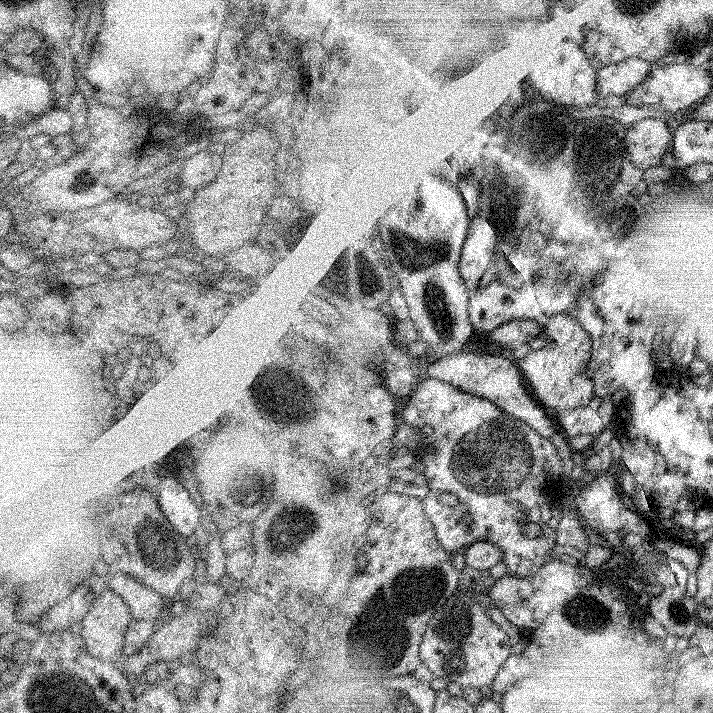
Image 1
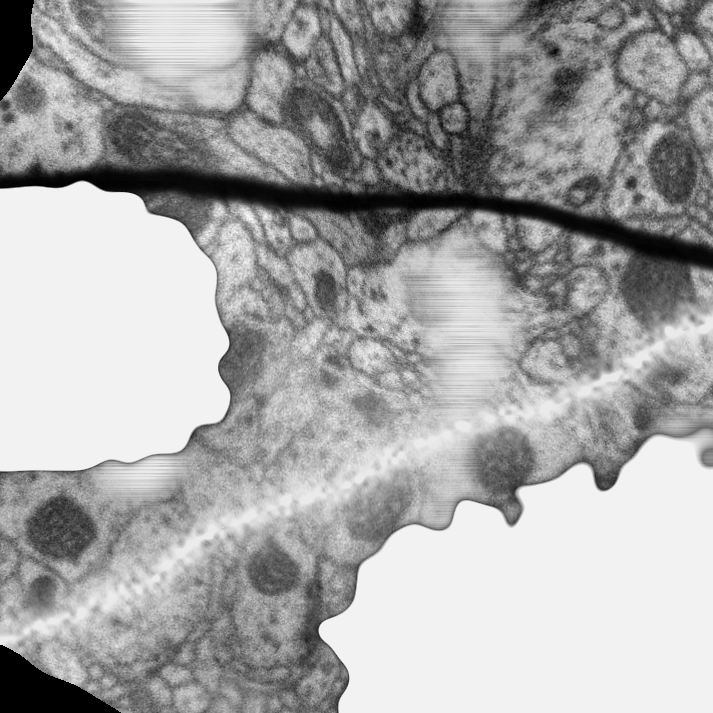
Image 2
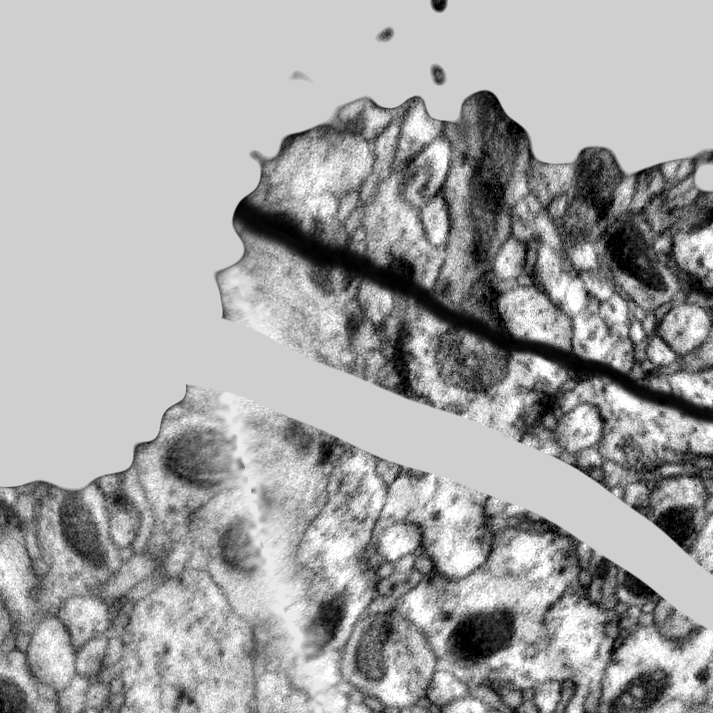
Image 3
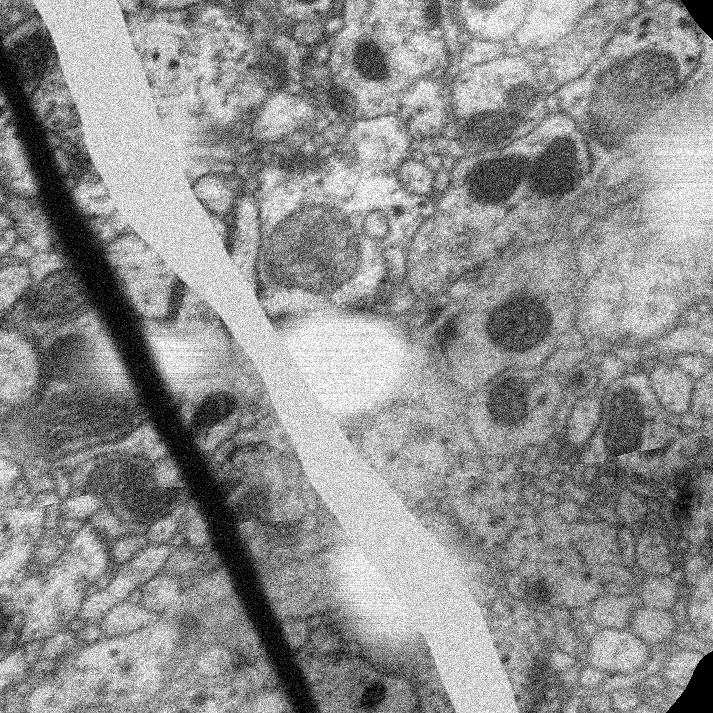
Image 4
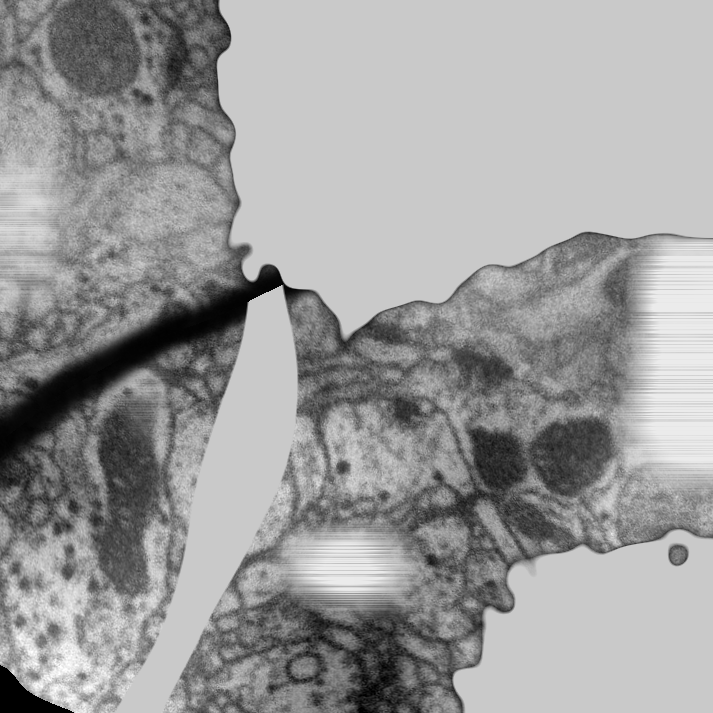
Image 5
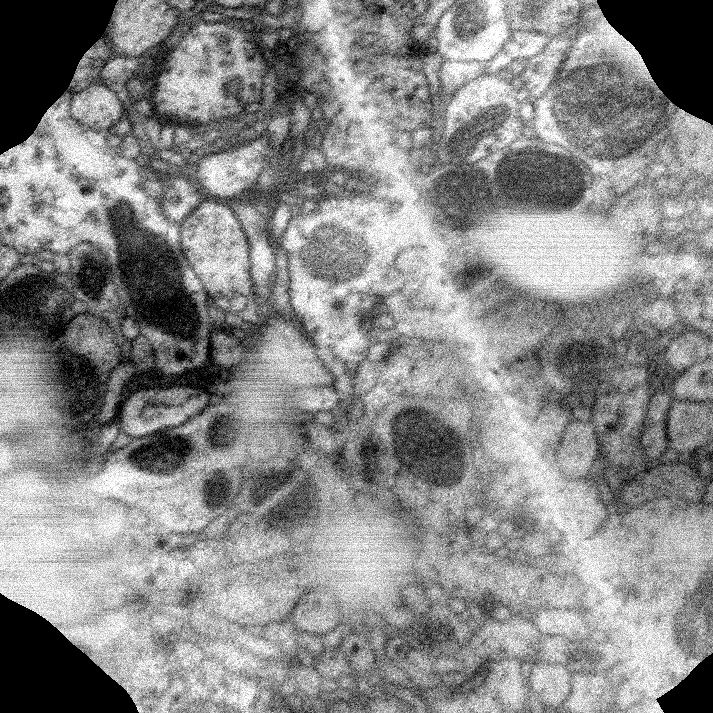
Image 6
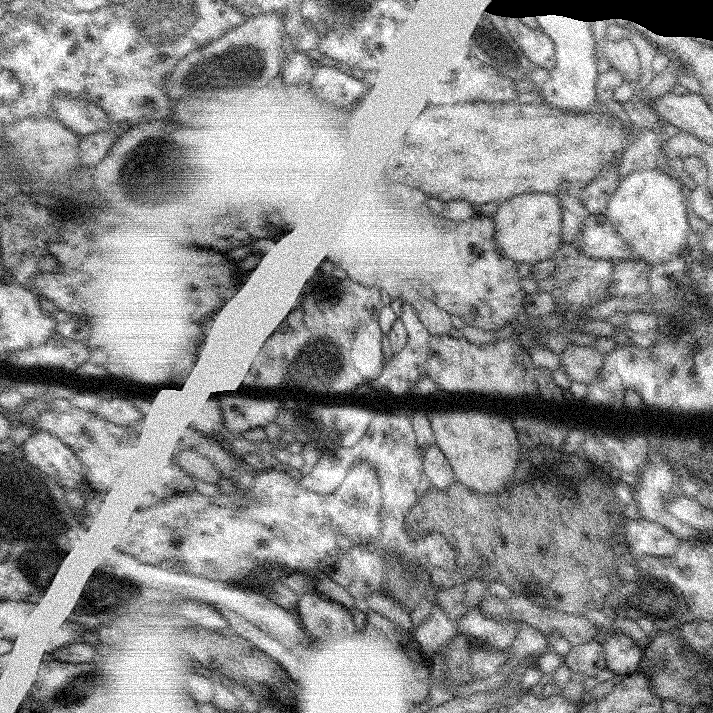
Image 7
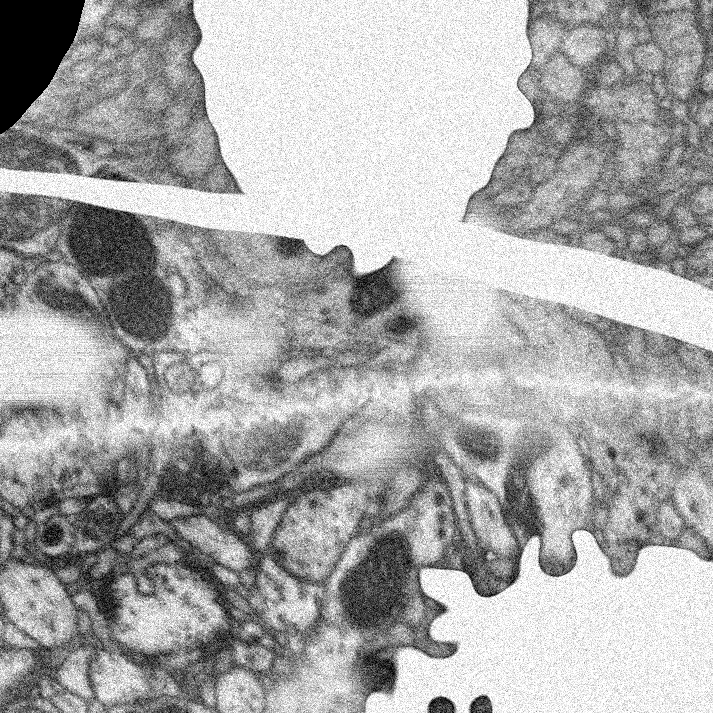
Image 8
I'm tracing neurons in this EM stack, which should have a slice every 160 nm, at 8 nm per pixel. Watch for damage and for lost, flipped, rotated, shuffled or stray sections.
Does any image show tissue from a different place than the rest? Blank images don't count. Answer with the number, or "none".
7

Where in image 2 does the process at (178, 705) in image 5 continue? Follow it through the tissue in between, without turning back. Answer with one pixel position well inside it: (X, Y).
(438, 79)

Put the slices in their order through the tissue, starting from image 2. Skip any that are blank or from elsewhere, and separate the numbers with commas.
2, 3, 4, 1, 8, 6, 5

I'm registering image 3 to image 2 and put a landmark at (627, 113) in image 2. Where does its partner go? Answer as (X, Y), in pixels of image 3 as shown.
(710, 457)

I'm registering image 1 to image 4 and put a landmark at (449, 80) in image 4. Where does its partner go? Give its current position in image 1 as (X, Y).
(511, 643)

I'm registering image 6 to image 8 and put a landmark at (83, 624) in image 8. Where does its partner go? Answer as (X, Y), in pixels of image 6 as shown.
(222, 1)

